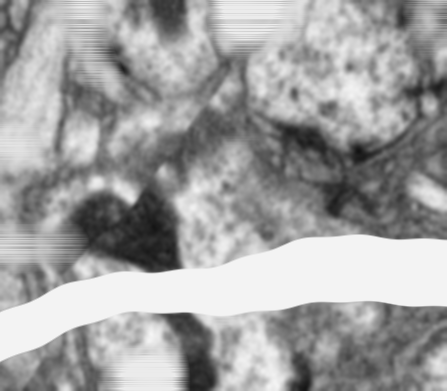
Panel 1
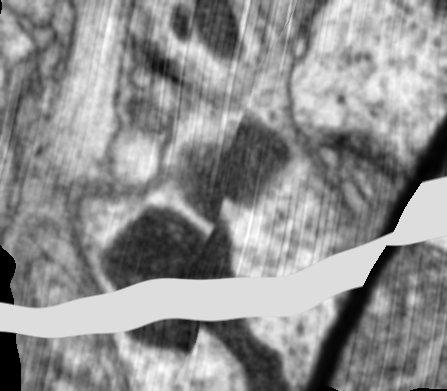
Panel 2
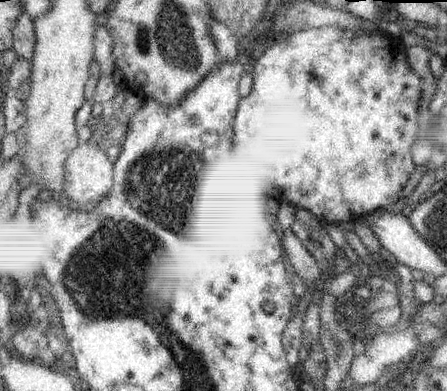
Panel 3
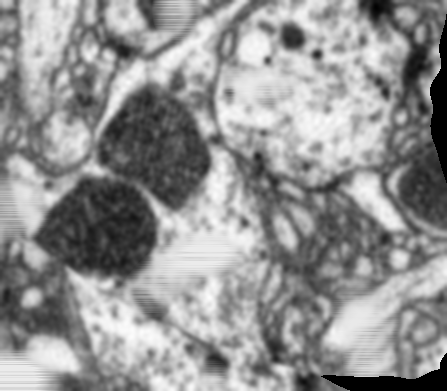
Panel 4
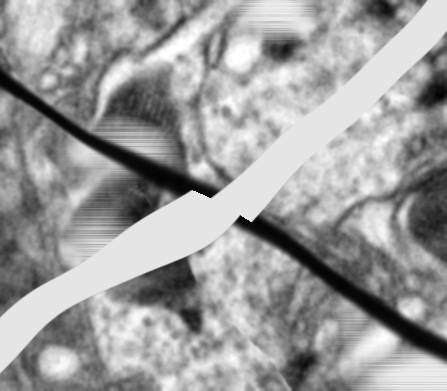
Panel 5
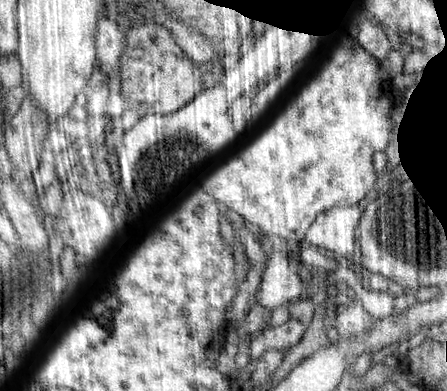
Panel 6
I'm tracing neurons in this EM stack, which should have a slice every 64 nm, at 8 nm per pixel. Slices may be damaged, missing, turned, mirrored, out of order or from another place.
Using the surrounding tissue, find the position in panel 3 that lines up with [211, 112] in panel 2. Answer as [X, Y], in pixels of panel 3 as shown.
[165, 128]

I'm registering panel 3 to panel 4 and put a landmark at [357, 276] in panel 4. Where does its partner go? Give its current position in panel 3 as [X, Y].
[381, 312]

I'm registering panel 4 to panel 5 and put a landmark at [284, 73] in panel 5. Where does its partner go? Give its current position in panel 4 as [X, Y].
[296, 68]

